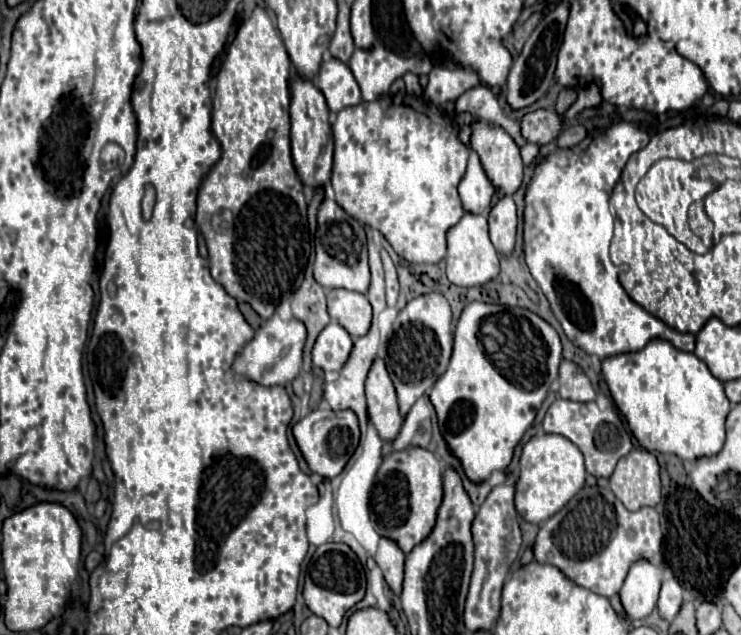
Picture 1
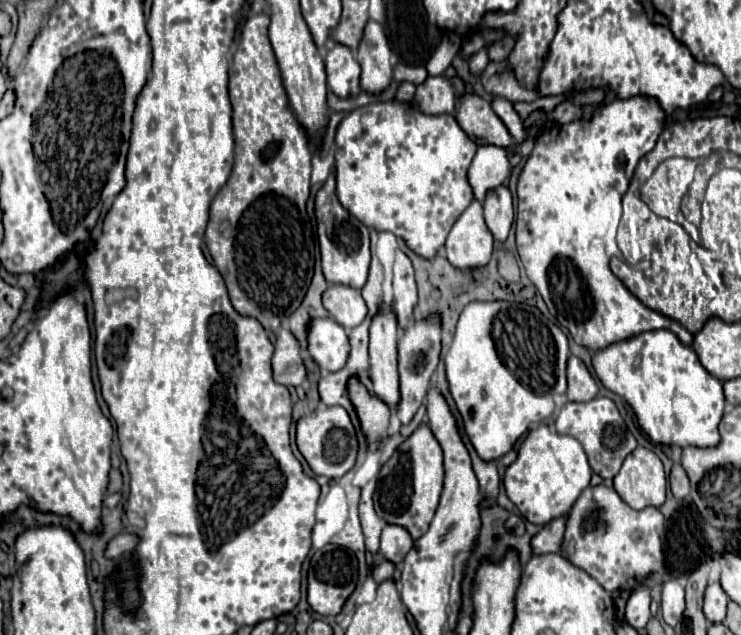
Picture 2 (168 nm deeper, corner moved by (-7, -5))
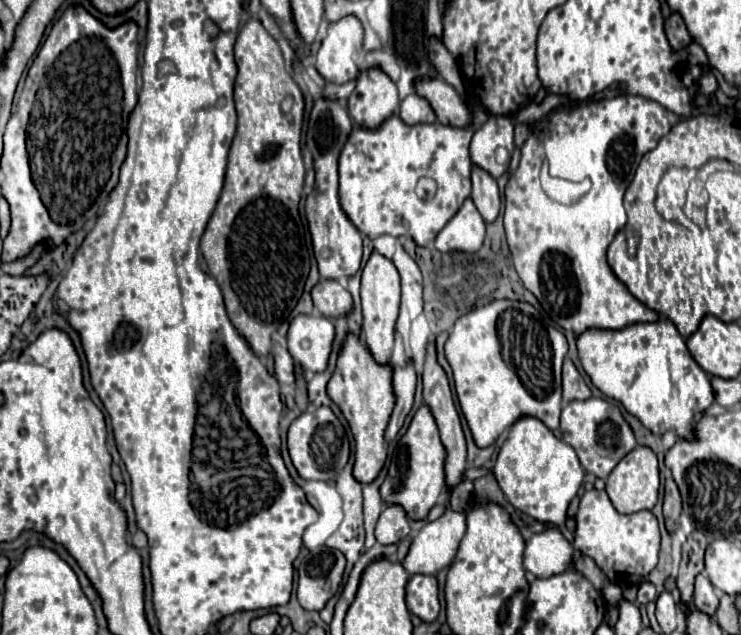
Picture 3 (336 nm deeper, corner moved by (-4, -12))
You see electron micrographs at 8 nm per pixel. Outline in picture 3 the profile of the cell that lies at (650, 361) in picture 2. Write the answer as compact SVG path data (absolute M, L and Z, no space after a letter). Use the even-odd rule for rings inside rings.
M671 320L637 322L621 330L589 328L577 338L581 366L605 396L619 400L653 434L673 428L679 438L693 438L695 416L713 404L713 388Z

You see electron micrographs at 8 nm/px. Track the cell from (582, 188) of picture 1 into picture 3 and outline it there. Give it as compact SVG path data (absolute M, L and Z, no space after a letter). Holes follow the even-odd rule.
M625 94L605 100L591 100L585 106L575 108L555 108L551 114L535 122L529 138L521 148L521 160L517 170L511 174L505 186L505 212L503 224L507 232L507 244L513 254L515 270L529 292L541 302L551 320L563 330L573 330L581 334L585 328L609 328L619 330L635 322L655 322L659 316L645 304L641 304L627 286L613 274L607 264L607 248L613 242L615 234L625 228L627 214L623 208L623 194L633 174L637 170L637 162L645 156L645 152L653 150L657 142L679 122L679 116L657 104L655 100ZM543 158L549 158L551 176L567 178L567 180L583 180L591 178L593 188L587 196L583 196L575 204L559 204L553 202L539 184L539 168Z

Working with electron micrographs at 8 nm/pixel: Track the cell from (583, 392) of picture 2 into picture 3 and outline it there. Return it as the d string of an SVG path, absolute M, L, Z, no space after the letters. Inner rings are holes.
M565 358L565 362L563 362L563 400L565 402L587 400L589 396L591 396L589 386L581 378L581 374L577 372L575 364L569 358Z

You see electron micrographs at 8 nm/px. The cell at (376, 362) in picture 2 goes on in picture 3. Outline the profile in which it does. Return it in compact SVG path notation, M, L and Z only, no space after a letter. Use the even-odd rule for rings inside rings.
M373 250L361 274L361 304L363 304L361 334L379 364L387 364L391 358L393 332L395 332L395 322L399 314L399 294L401 294L401 286L399 286L399 272L395 264L383 254L379 254L377 250Z

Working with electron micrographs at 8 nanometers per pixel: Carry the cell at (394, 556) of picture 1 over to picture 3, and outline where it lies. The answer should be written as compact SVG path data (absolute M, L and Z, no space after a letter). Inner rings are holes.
M397 504L387 506L377 520L377 528L375 528L377 542L395 544L407 538L409 534L411 534L411 528L409 528L409 518L405 516L405 510L397 508Z

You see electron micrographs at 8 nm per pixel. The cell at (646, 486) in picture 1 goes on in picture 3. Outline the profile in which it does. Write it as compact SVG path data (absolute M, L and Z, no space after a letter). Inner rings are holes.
M649 446L633 448L633 452L629 452L607 476L607 494L621 514L651 510L659 496L659 468L655 452Z

